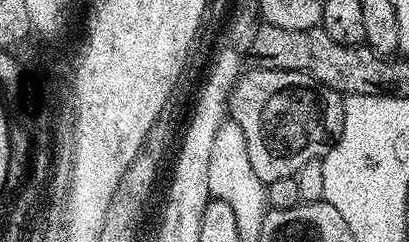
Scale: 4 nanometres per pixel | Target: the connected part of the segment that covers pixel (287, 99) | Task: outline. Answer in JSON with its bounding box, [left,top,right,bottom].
[229,67,344,183]

